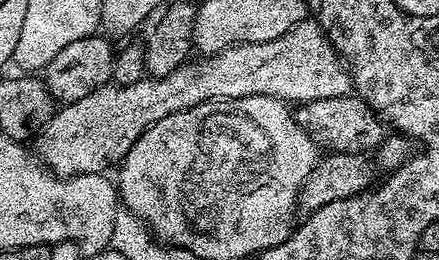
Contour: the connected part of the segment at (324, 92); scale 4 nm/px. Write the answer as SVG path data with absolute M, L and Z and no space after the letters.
M304 20L297 23L297 25L289 32L285 32L285 36L277 36L277 40L269 40L268 42L242 42L240 46L230 46L225 48L219 54L212 54L210 56L203 56L196 60L188 60L183 63L181 68L177 68L173 72L169 72L169 76L161 76L160 78L153 78L145 76L140 82L133 84L125 84L124 86L116 86L108 84L97 88L93 92L89 92L89 96L84 96L82 100L76 102L68 102L60 105L56 109L55 114L49 120L49 124L45 124L45 128L40 130L38 134L34 135L33 145L34 153L37 155L40 163L53 174L58 174L60 178L72 178L73 176L81 176L82 174L102 174L110 171L116 164L122 162L123 157L129 152L132 146L141 135L149 129L153 124L157 124L157 120L165 120L165 116L169 116L173 112L181 112L193 108L202 102L214 102L221 98L244 98L245 96L273 96L274 98L281 98L288 104L306 104L313 100L323 100L325 98L346 98L352 93L353 83L351 80L351 71L347 69L340 53L335 49L330 40L325 36L323 29L319 27L318 22L314 20Z

